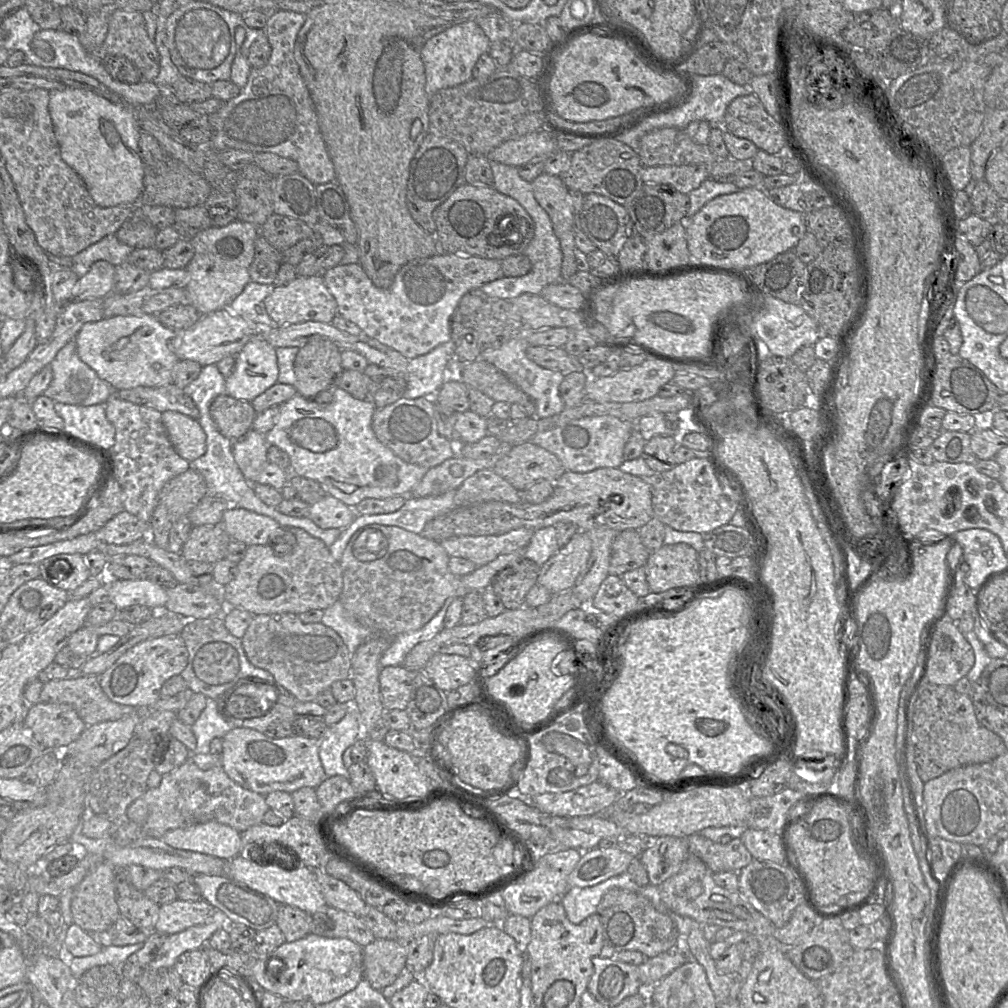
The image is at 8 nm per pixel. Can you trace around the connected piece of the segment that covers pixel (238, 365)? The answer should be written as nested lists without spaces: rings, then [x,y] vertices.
[[[253,336],[235,356],[232,374],[225,379],[226,394],[251,402],[277,383],[276,350],[262,336]]]

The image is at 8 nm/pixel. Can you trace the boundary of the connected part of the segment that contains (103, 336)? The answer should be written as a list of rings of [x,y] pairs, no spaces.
[[[156,314],[112,316],[99,321],[85,323],[75,337],[79,358],[92,368],[97,375],[108,382],[114,390],[138,386],[156,387],[173,384],[172,370],[179,361],[173,351],[176,332],[160,323]]]

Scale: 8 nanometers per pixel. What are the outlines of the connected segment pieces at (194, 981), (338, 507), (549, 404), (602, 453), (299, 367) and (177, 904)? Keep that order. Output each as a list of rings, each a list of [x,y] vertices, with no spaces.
[[[201,949],[182,953],[173,967],[181,976],[186,987],[197,987],[212,970],[205,951]]]
[[[328,494],[309,506],[309,518],[322,529],[344,529],[352,523],[356,515],[353,508]]]
[[[525,333],[524,336],[514,337],[497,349],[482,351],[478,359],[494,365],[522,392],[535,399],[535,418],[541,419],[559,414],[566,408],[559,395],[559,386],[564,379],[564,373],[543,368],[531,361],[526,355],[528,346]]]
[[[613,416],[574,419],[565,425],[534,435],[529,441],[554,454],[566,471],[585,473],[598,468],[619,468],[624,462],[623,450],[634,422]]]
[[[312,340],[300,347],[294,360],[295,389],[297,395],[313,399],[323,391],[333,391],[340,384],[342,367],[341,350],[327,340]]]
[[[176,899],[160,905],[154,930],[165,935],[181,932],[204,923],[215,909],[204,899],[198,901]]]

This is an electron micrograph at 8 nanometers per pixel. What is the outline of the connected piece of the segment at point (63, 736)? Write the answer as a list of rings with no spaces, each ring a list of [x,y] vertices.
[[[66,704],[30,705],[23,724],[46,750],[66,750],[86,729],[86,723]]]

